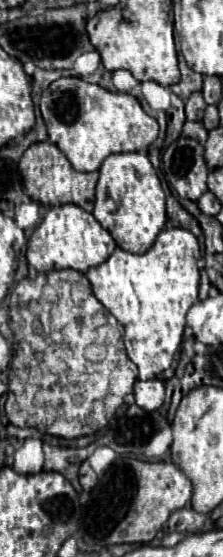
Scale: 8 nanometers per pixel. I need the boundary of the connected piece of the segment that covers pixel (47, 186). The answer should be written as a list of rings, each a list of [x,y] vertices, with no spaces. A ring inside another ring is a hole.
[[[36,142],[32,144],[20,164],[18,170],[22,174],[24,180],[24,192],[40,202],[40,204],[48,204],[48,206],[62,206],[62,204],[76,204],[88,212],[92,212],[94,208],[94,190],[96,190],[96,182],[98,182],[98,172],[76,172],[72,168],[72,164],[68,162],[68,158],[58,150],[56,144],[52,142]]]

